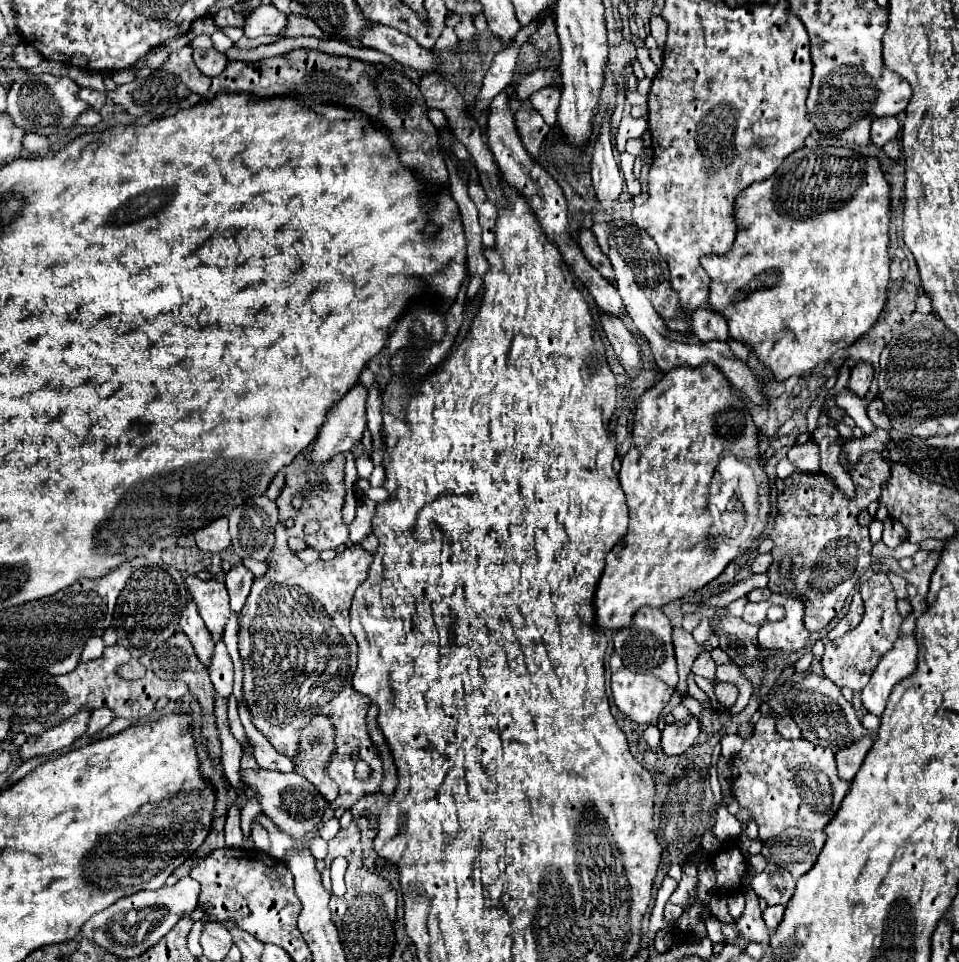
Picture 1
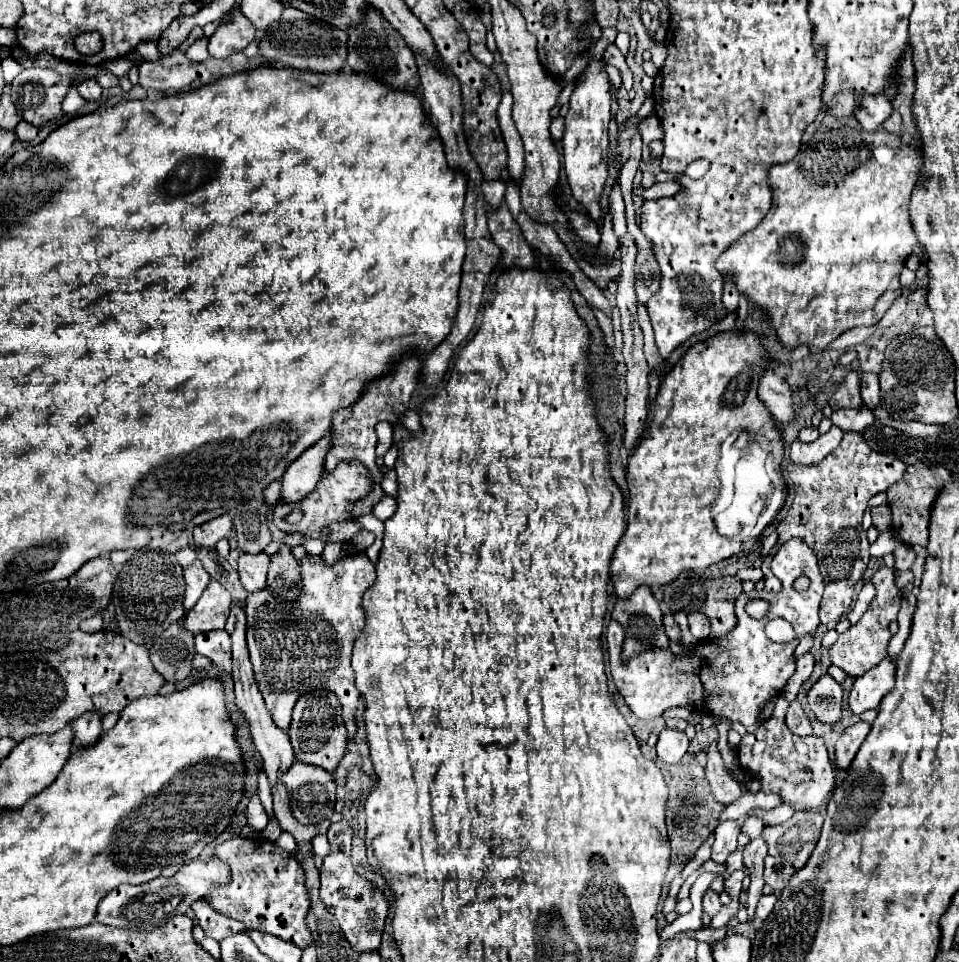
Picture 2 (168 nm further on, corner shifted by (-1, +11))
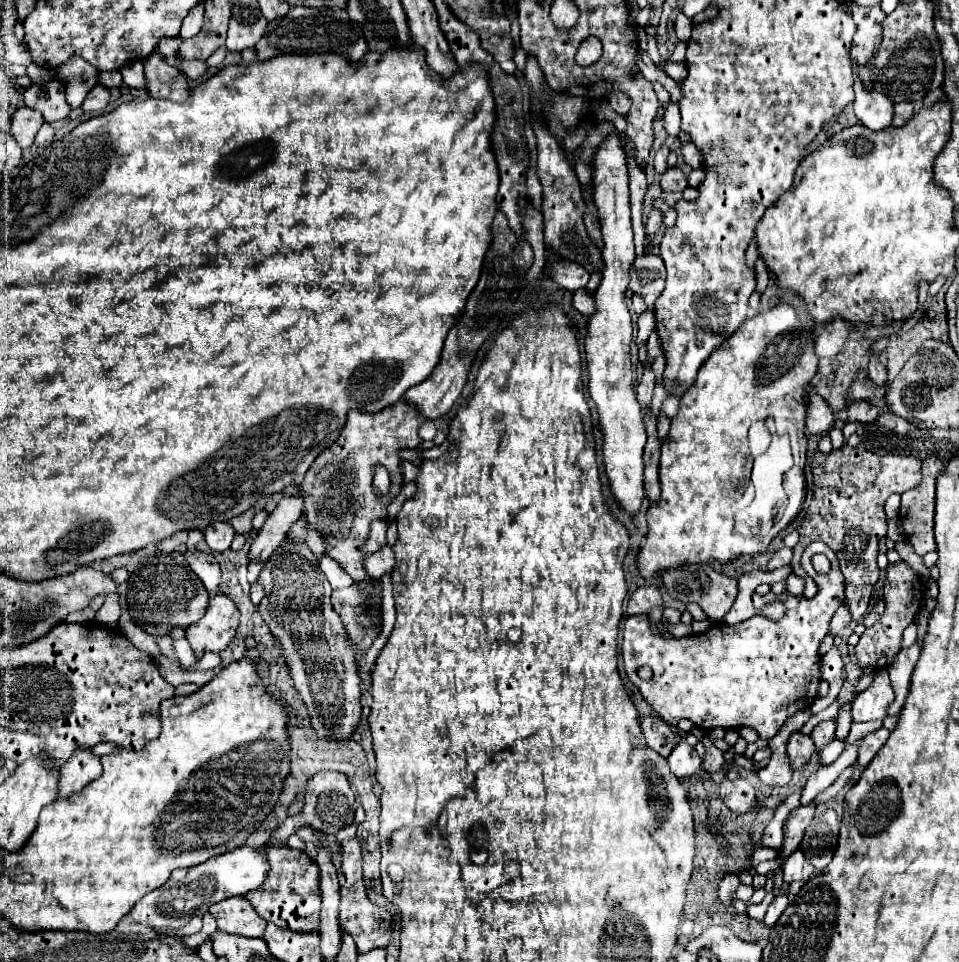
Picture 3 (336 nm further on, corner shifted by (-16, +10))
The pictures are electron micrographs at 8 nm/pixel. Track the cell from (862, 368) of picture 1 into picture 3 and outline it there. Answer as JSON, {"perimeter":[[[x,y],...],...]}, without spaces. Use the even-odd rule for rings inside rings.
{"perimeter":[[[854,401],[846,407],[848,421],[856,423],[872,423],[878,417],[878,409],[872,407],[868,401]]]}

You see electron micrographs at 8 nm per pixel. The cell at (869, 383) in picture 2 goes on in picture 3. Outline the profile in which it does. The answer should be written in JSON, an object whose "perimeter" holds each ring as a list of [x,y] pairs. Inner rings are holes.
{"perimeter":[[[870,355],[870,363],[868,363],[868,375],[874,383],[882,385],[886,381],[886,367],[880,361],[880,355]]]}

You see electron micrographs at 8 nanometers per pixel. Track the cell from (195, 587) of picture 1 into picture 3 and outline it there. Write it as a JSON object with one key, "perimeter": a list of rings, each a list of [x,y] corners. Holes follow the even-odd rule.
{"perimeter":[[[212,597],[206,615],[186,629],[186,639],[190,641],[194,655],[202,659],[204,651],[224,651],[236,633],[238,619],[240,613],[230,597]]]}

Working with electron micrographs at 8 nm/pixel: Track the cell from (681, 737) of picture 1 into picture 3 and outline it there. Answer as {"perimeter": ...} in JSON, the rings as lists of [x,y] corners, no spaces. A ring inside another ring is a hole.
{"perimeter":[[[680,741],[676,745],[676,749],[670,753],[668,765],[670,765],[670,771],[672,771],[674,777],[688,779],[688,777],[692,777],[692,775],[698,773],[700,765],[702,765],[702,759],[694,751],[694,747],[690,747],[686,741]]]}

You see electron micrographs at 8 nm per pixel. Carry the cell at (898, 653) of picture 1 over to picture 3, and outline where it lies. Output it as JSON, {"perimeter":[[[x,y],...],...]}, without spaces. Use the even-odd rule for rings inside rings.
{"perimeter":[[[878,671],[874,677],[874,685],[866,691],[862,691],[854,705],[852,705],[852,717],[854,721],[876,721],[886,717],[888,703],[894,699],[888,671]]]}

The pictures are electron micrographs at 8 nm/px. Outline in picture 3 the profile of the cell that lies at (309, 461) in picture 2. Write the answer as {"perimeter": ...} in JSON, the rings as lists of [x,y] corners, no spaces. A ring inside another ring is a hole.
{"perimeter":[[[284,497],[278,507],[268,515],[266,523],[258,531],[256,539],[250,545],[248,561],[268,561],[272,551],[286,539],[288,529],[294,521],[298,521],[302,513],[302,499],[300,497]]]}

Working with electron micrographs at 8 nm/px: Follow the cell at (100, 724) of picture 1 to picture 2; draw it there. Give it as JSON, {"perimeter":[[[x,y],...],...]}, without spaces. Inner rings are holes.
{"perimeter":[[[87,712],[83,716],[79,716],[77,720],[73,720],[73,730],[75,730],[75,742],[73,746],[91,746],[93,742],[97,742],[99,734],[101,734],[101,716],[97,712]]]}

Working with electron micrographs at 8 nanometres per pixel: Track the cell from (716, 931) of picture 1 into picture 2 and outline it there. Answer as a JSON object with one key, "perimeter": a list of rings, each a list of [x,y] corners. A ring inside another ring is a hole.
{"perimeter":[[[707,890],[707,892],[705,892],[705,896],[703,896],[703,912],[705,912],[705,914],[709,914],[709,916],[713,918],[713,916],[719,912],[719,908],[721,908],[719,894],[715,894],[715,892]]]}

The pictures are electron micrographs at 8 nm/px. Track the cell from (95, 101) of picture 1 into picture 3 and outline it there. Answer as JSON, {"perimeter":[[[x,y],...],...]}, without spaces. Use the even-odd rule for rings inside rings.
{"perimeter":[[[96,85],[96,87],[92,87],[92,89],[88,91],[88,95],[86,95],[86,99],[82,101],[80,109],[82,109],[86,115],[100,115],[100,113],[104,113],[108,101],[110,101],[110,91],[108,91],[106,87]]]}

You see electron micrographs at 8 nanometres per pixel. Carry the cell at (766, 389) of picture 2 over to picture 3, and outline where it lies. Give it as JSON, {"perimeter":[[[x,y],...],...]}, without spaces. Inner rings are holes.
{"perimeter":[[[808,391],[806,433],[810,433],[810,435],[828,433],[832,423],[834,423],[834,413],[832,413],[830,405],[816,391]]]}

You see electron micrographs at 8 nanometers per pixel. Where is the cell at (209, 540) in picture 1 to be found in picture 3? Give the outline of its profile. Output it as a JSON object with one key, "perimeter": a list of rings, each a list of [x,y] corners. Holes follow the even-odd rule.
{"perimeter":[[[212,523],[204,529],[206,543],[214,553],[224,553],[230,549],[230,543],[234,539],[234,529],[230,523]]]}

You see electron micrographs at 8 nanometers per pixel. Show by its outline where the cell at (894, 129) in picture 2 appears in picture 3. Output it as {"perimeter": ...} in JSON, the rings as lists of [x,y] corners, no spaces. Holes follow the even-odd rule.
{"perimeter":[[[908,101],[902,103],[894,103],[894,117],[892,117],[892,125],[894,127],[902,127],[902,123],[906,123],[912,115],[912,105]]]}

